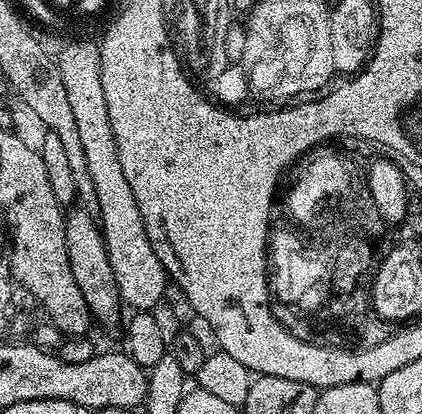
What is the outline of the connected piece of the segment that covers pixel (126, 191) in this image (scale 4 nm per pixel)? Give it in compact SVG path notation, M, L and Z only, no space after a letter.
M80 39L77 43L68 43L55 56L56 67L62 73L62 85L66 88L66 97L70 101L70 110L74 112L74 122L78 125L78 137L82 140L82 153L86 153L86 165L90 165L90 177L94 177L95 206L98 211L100 231L106 241L106 253L110 253L110 266L114 268L114 281L118 281L120 298L132 306L133 312L152 311L164 302L166 285L170 282L168 271L158 261L150 237L146 237L146 225L142 225L142 213L138 213L138 201L134 201L134 192L122 173L122 161L118 159L118 145L114 141L114 129L110 127L110 113L106 109L106 93L102 93L102 73L100 72L100 48L95 42Z

